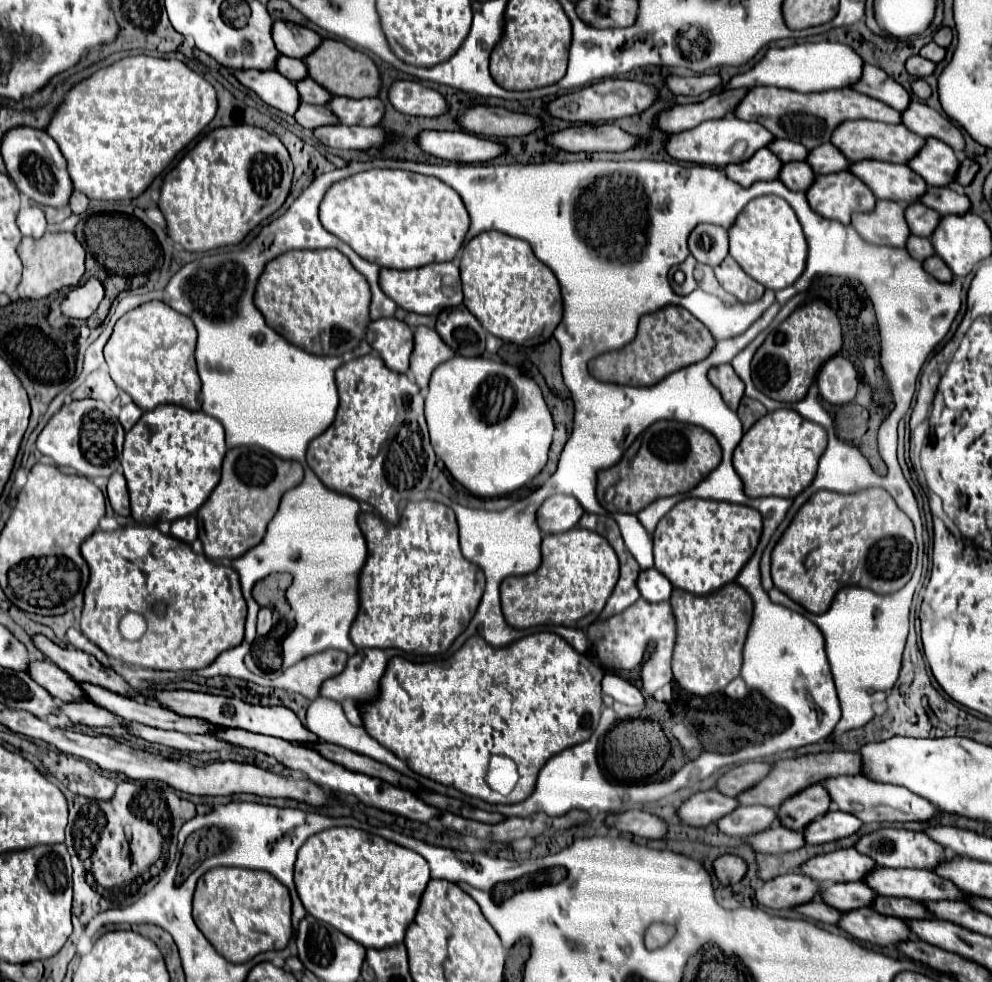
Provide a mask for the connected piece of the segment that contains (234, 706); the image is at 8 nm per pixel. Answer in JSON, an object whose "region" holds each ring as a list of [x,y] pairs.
{"region":[[[173,690],[173,692],[159,692],[159,694],[149,692],[147,696],[153,698],[155,702],[159,702],[161,706],[171,708],[173,712],[177,712],[181,716],[203,718],[211,724],[219,724],[225,728],[241,728],[241,730],[255,732],[255,734],[267,734],[267,736],[283,738],[287,742],[317,742],[317,738],[299,722],[295,712],[285,708],[285,706],[255,706],[255,704],[247,704],[239,698],[213,696],[213,694],[189,692],[189,690]]]}

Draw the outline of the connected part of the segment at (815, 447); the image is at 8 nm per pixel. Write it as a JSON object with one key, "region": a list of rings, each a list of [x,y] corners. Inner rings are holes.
{"region":[[[781,408],[775,412],[767,412],[765,418],[759,418],[741,438],[739,446],[733,452],[733,468],[737,470],[739,478],[745,486],[745,496],[759,498],[759,496],[781,496],[781,498],[795,498],[803,488],[811,484],[817,472],[817,460],[825,452],[827,446],[827,432],[805,418],[801,418],[791,408]]]}

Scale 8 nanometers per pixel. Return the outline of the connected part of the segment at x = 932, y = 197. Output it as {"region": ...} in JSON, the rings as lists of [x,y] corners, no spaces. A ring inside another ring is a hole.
{"region":[[[929,186],[925,194],[917,200],[919,204],[933,208],[941,216],[945,214],[965,214],[969,210],[969,198],[965,194],[957,194],[947,186]]]}

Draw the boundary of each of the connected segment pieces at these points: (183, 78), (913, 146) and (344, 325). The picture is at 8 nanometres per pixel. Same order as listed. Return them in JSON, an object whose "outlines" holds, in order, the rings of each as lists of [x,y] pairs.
{"outlines":[[[[127,56],[65,92],[47,132],[61,148],[73,188],[93,200],[137,198],[215,116],[213,86],[179,60]]],[[[845,120],[837,130],[831,134],[831,144],[845,154],[849,162],[859,162],[859,160],[885,160],[885,162],[897,162],[897,164],[907,164],[913,154],[917,154],[923,146],[923,138],[909,132],[903,124],[885,124],[885,122],[875,122],[875,120]]],[[[335,248],[295,250],[273,258],[259,276],[255,306],[267,324],[291,344],[317,356],[349,354],[363,338],[371,290],[347,256]]]]}

